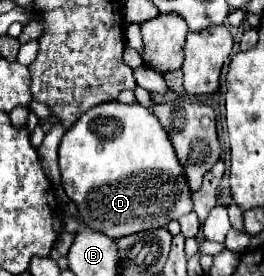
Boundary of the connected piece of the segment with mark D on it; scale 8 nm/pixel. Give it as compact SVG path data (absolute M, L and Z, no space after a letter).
M109 102L109 104L99 104L97 108L91 108L89 112L85 112L63 136L61 144L59 144L59 170L61 170L61 178L63 178L63 190L65 194L69 196L69 200L73 200L77 204L77 210L83 218L83 222L91 228L91 230L97 230L97 232L103 232L107 234L109 238L121 238L121 236L129 236L129 234L135 234L135 232L141 232L141 230L151 230L151 228L163 228L167 226L171 220L177 220L179 216L187 214L193 210L193 202L191 202L191 192L189 192L189 186L185 184L185 174L181 172L181 164L177 164L177 156L173 152L173 146L169 144L169 138L167 138L167 132L161 128L157 116L147 110L145 106L141 104L121 104L121 102Z

